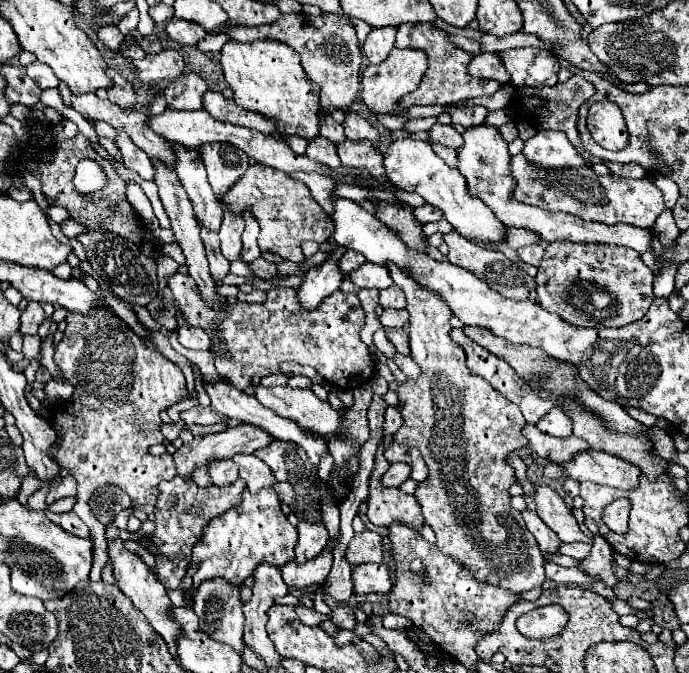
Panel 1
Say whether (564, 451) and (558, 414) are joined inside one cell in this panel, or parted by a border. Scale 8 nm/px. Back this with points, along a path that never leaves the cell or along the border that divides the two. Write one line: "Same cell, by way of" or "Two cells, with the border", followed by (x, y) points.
Two cells, with the border (536, 425), (536, 427), (538, 427), (538, 429), (540, 429), (542, 433), (547, 433), (548, 435), (554, 437), (570, 438), (573, 436)

